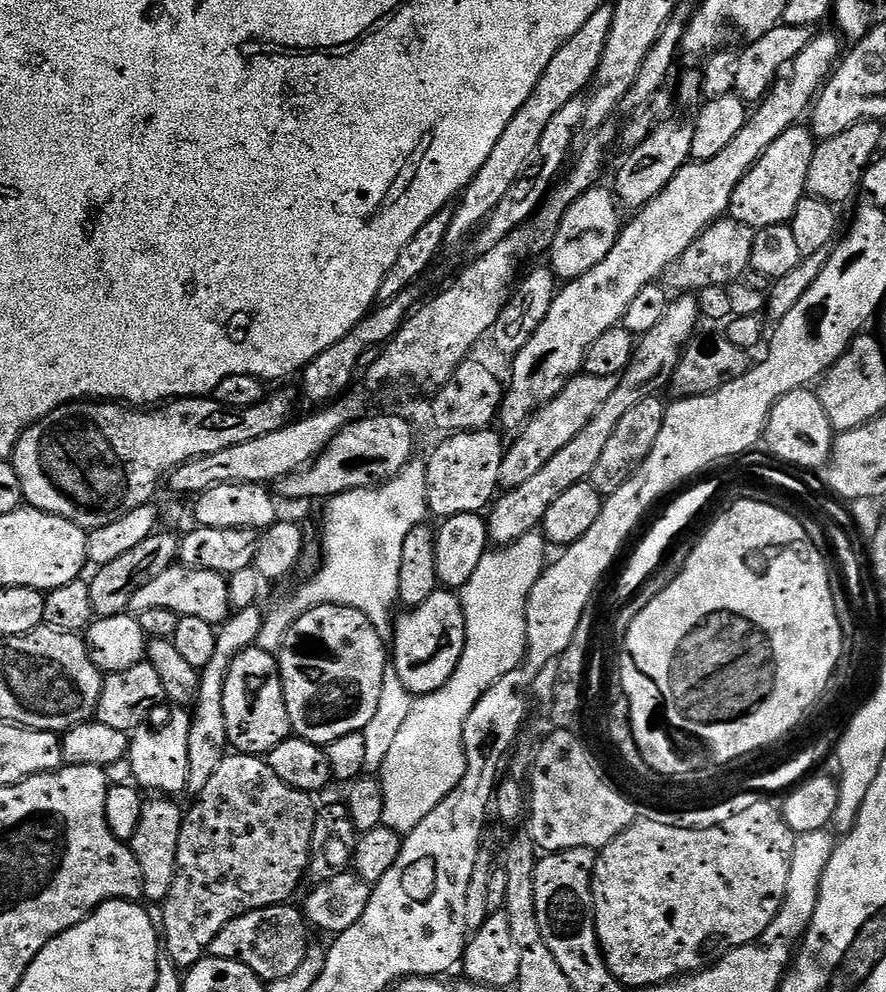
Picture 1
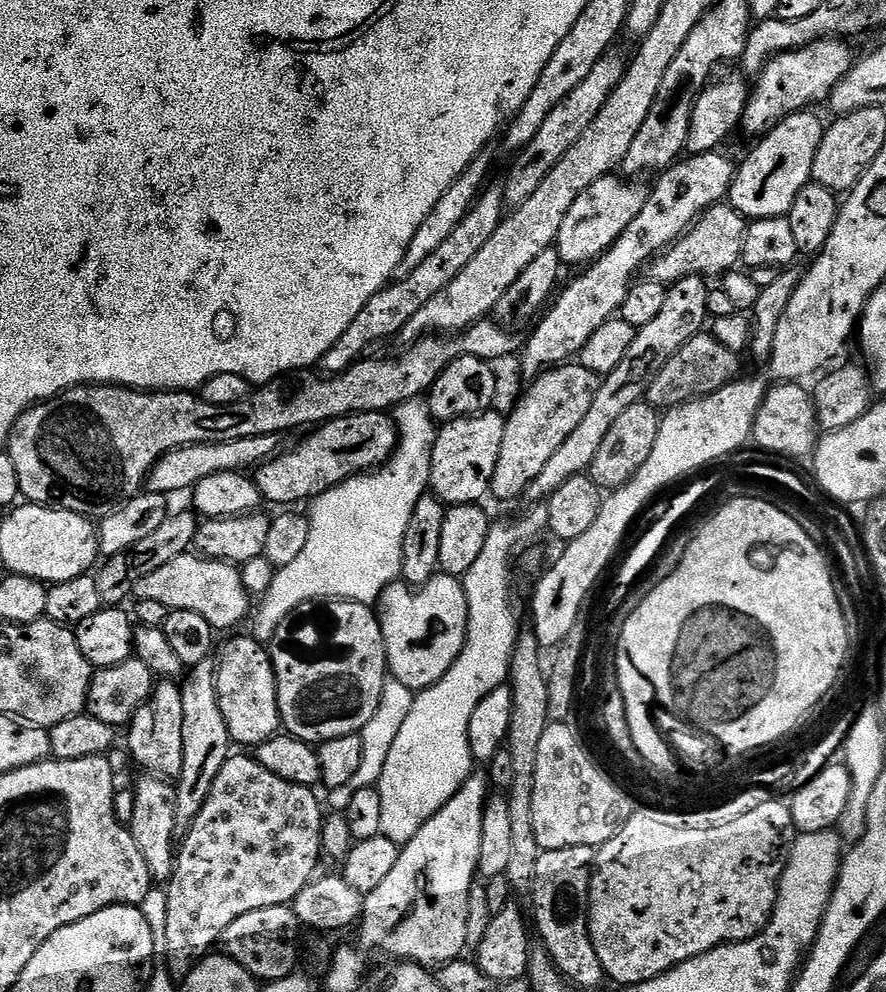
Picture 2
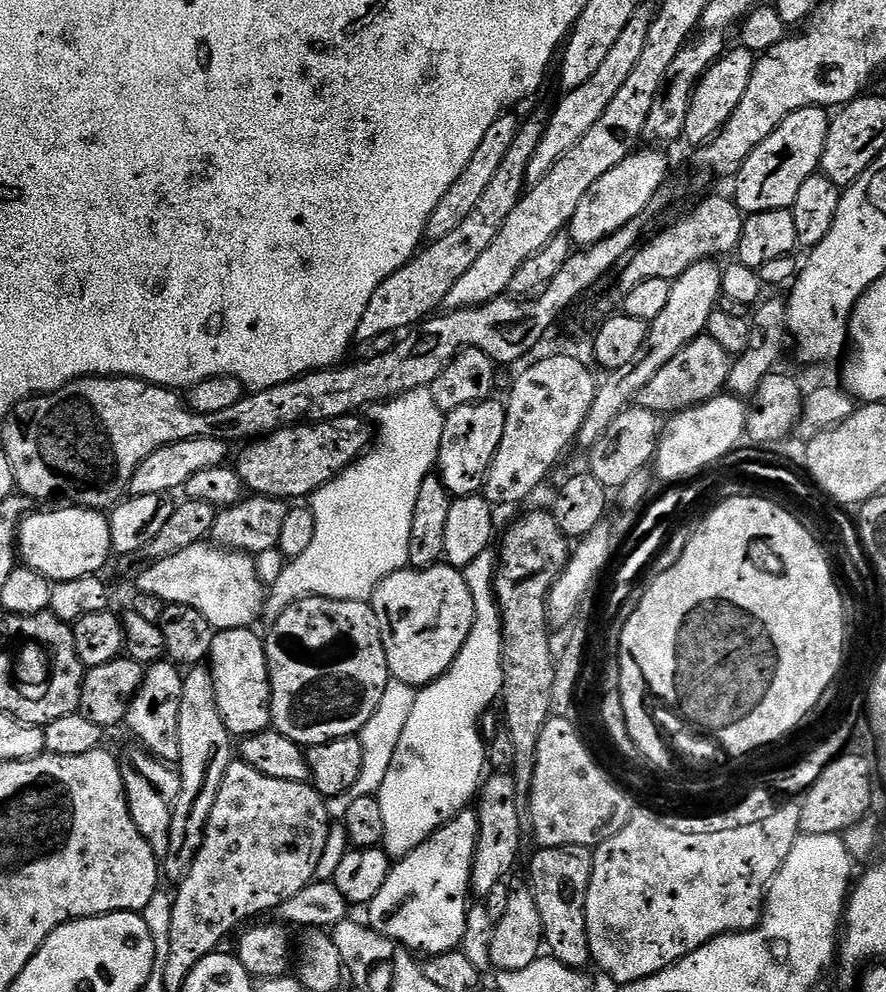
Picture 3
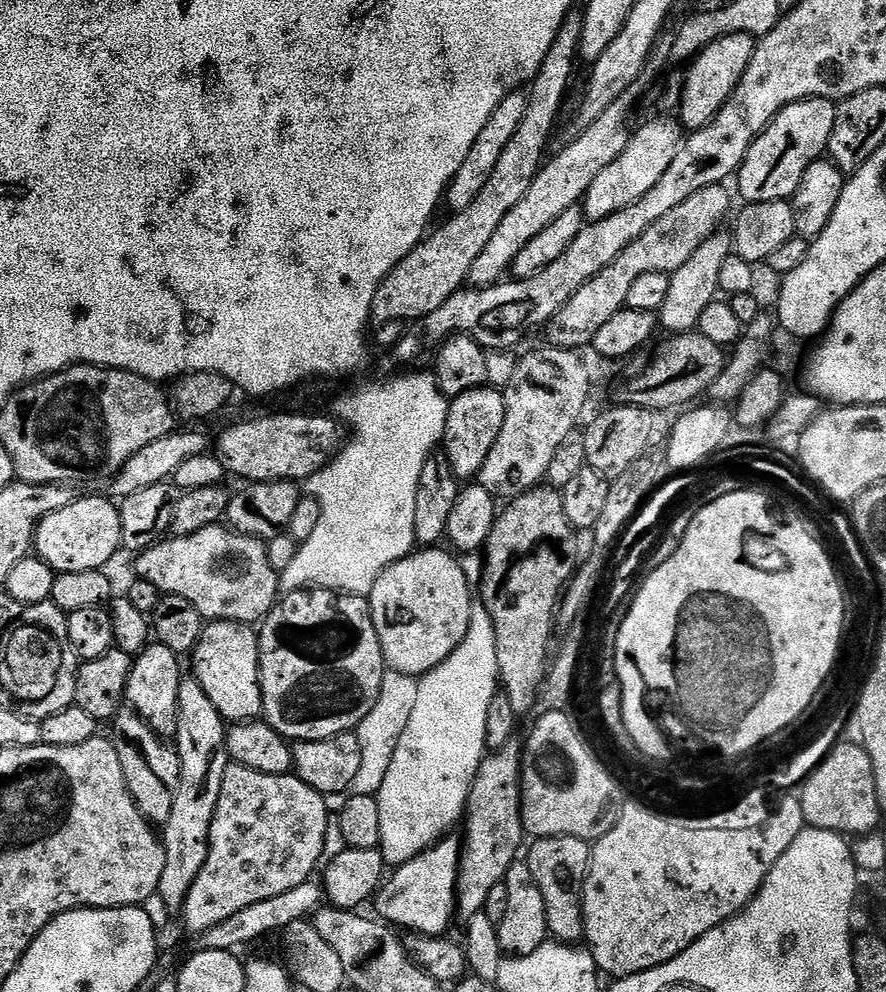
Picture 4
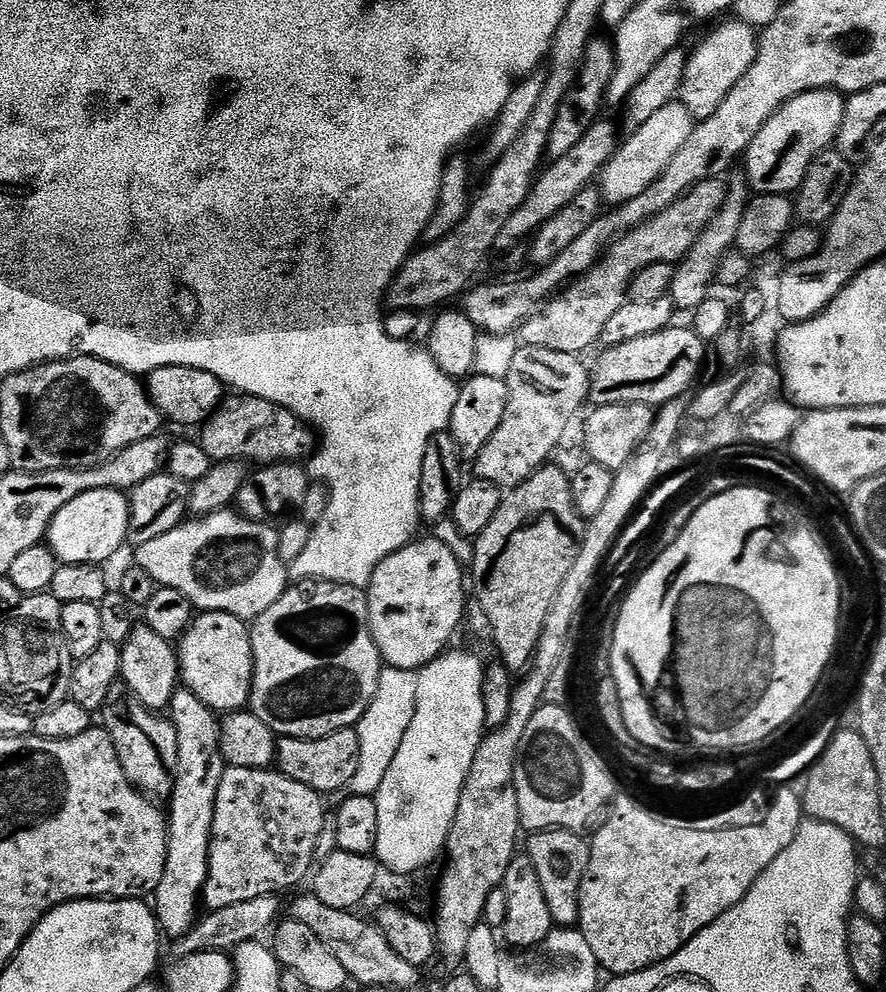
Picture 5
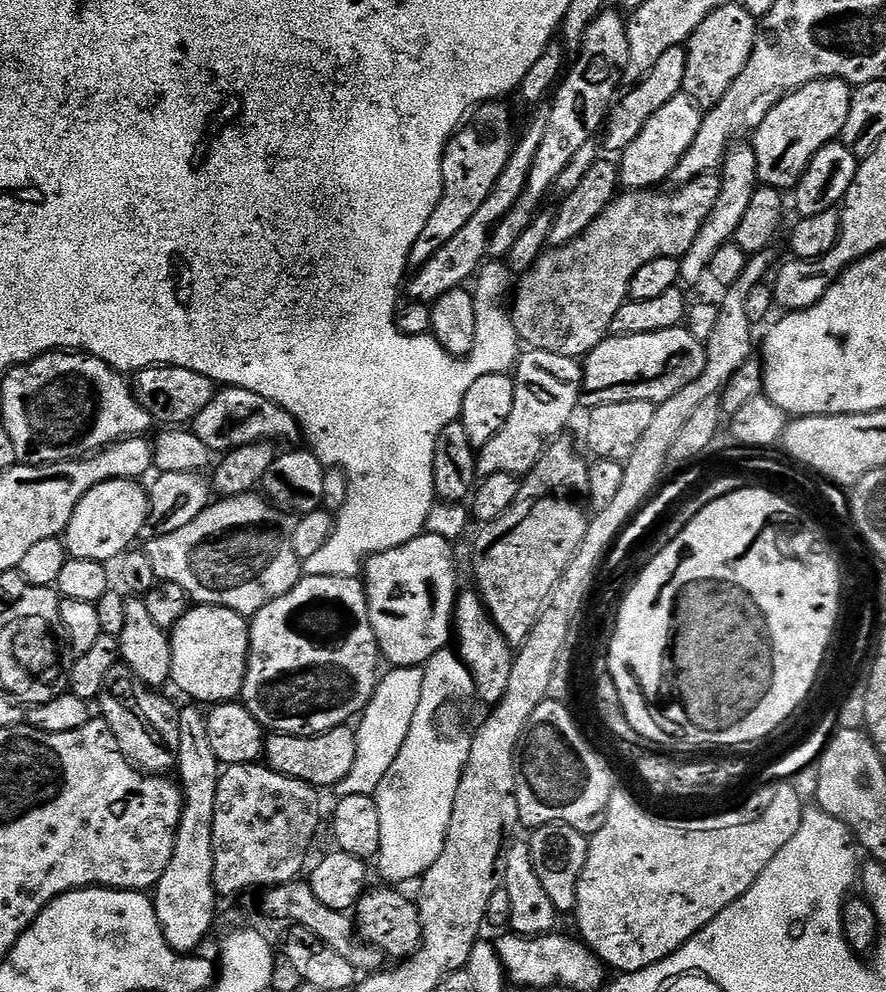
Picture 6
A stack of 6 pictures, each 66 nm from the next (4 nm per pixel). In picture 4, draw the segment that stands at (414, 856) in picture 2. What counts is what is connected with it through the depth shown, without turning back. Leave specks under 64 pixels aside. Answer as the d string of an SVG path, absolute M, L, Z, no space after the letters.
M449 834L437 844L418 854L410 862L399 865L385 879L374 897L375 915L393 929L405 928L405 933L417 936L444 936L456 911L456 879L460 869L462 840Z

